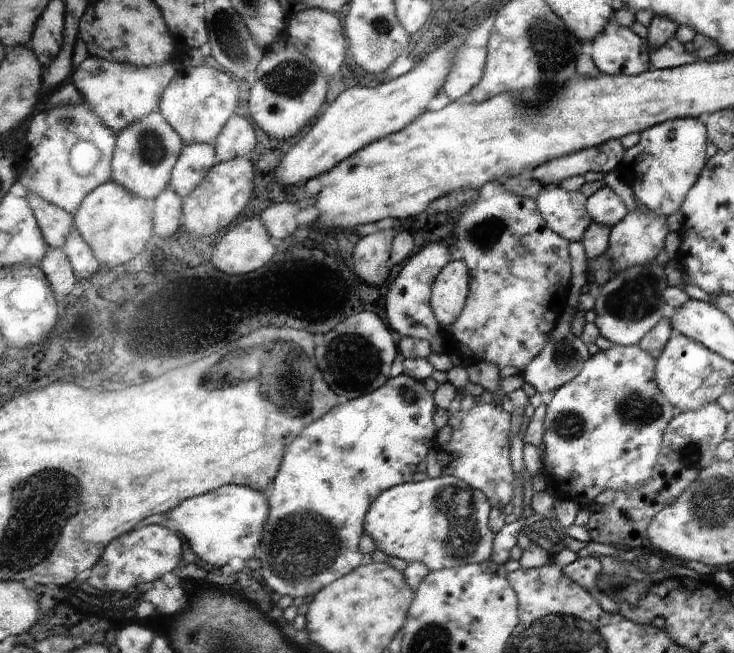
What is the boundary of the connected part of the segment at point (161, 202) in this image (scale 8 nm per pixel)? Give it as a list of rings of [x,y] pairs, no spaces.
[[[169,186],[161,196],[153,200],[155,208],[155,236],[171,236],[185,222],[185,200],[183,196]]]

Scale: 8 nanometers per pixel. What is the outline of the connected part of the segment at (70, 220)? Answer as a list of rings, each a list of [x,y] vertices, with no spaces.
[[[27,192],[25,198],[35,210],[35,216],[39,220],[39,226],[43,228],[43,236],[47,238],[49,246],[63,250],[67,244],[67,238],[71,236],[71,230],[75,228],[75,216],[65,208],[49,202],[41,194]]]

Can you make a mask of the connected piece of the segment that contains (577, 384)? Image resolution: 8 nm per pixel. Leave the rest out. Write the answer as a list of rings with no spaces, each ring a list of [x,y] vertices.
[[[613,346],[605,352],[599,350],[583,364],[581,372],[569,384],[563,384],[547,400],[541,446],[545,452],[545,462],[541,462],[545,478],[547,482],[557,484],[555,494],[561,500],[581,502],[581,508],[587,508],[601,490],[633,488],[649,478],[665,428],[673,418],[673,404],[663,396],[655,382],[655,358],[651,358],[651,354],[643,352],[639,346]]]

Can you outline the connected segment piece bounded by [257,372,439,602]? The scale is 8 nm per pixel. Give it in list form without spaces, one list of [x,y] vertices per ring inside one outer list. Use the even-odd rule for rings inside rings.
[[[403,372],[371,396],[337,406],[321,420],[307,426],[299,440],[287,448],[279,476],[271,486],[271,520],[267,522],[267,532],[257,552],[263,564],[265,584],[277,592],[269,588],[267,594],[271,600],[279,602],[285,594],[291,598],[317,596],[323,588],[329,588],[335,580],[355,572],[363,564],[365,554],[361,554],[359,542],[363,532],[367,532],[367,514],[383,492],[401,484],[411,484],[417,466],[435,450],[439,432],[435,428],[435,412],[437,404],[433,392],[429,392],[421,380],[413,380]]]

